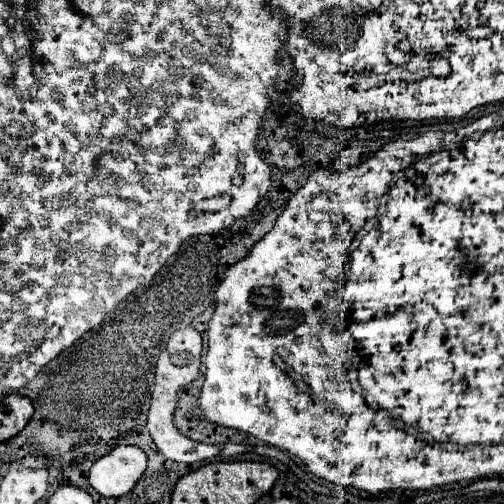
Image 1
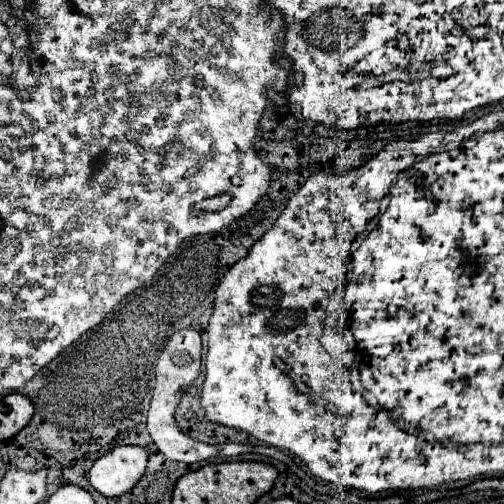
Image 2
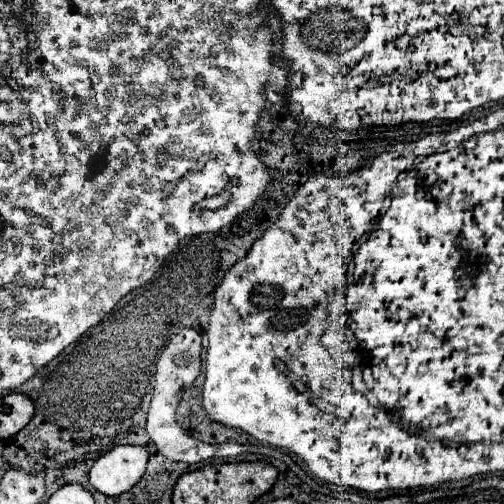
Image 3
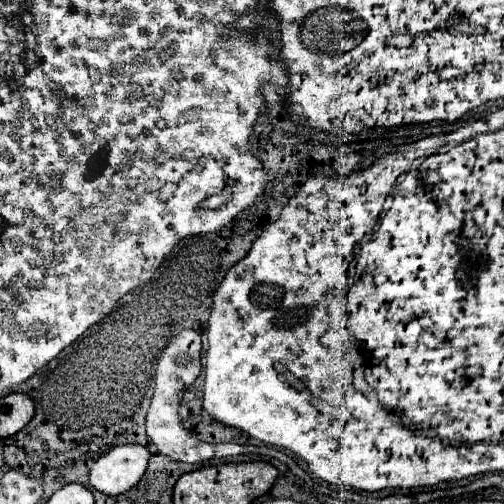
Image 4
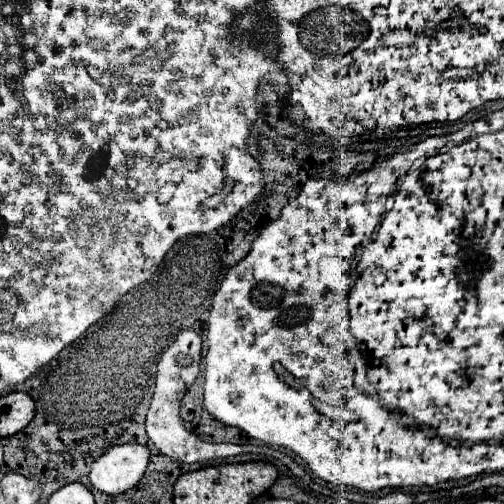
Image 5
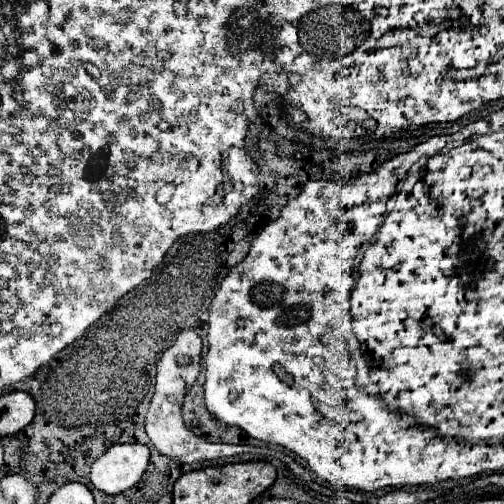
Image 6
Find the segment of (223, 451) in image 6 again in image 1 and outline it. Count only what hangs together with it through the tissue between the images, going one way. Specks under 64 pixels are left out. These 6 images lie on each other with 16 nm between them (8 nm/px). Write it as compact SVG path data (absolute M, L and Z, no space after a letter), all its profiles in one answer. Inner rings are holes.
M192 326L178 330L170 336L164 352L158 358L156 364L156 386L152 392L152 402L150 402L150 412L148 412L148 432L154 440L154 444L158 446L158 450L168 458L168 460L176 460L176 462L184 462L184 464L192 464L192 462L202 462L208 458L214 458L220 454L220 450L216 446L206 446L202 442L196 442L188 436L184 436L176 426L174 426L174 410L178 404L178 394L200 374L200 354L202 354L202 338L200 332L194 330Z

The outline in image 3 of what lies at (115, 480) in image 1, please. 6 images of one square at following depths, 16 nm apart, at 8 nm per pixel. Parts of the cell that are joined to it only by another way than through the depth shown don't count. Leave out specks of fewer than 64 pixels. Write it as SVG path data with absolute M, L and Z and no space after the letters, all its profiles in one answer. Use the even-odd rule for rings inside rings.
M114 446L90 468L90 484L106 496L120 496L142 478L148 458L144 446Z

